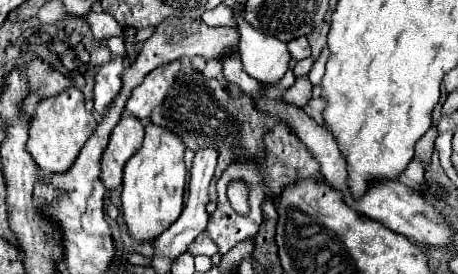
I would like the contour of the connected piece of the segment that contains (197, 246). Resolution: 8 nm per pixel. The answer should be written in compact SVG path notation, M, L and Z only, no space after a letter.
M201 234L199 238L195 238L195 242L191 242L191 246L187 248L189 254L197 256L197 254L205 254L205 256L213 256L217 252L217 246L213 244L213 240L205 234Z

